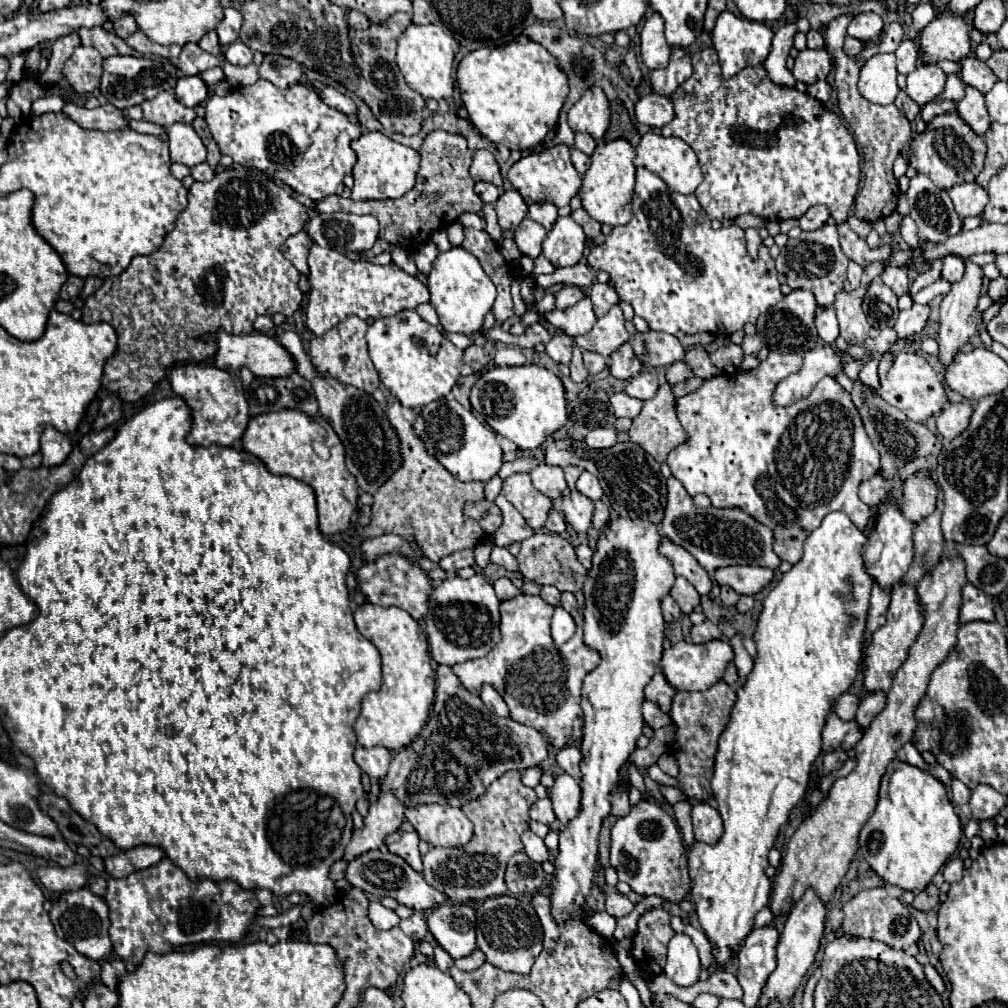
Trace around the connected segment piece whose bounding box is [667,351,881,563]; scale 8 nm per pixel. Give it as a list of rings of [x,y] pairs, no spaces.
[[[771,351],[769,357],[753,371],[733,375],[723,373],[705,379],[697,391],[677,401],[677,419],[683,425],[687,439],[667,457],[673,477],[683,483],[691,497],[705,493],[713,507],[737,507],[767,525],[773,531],[775,553],[789,563],[797,563],[801,559],[803,543],[831,511],[845,513],[851,523],[863,531],[869,525],[871,509],[857,497],[857,487],[861,481],[881,471],[879,453],[865,433],[851,395],[833,377],[823,377],[809,397],[793,405],[775,405],[775,387],[791,373],[797,373],[801,365],[801,353],[781,355]]]

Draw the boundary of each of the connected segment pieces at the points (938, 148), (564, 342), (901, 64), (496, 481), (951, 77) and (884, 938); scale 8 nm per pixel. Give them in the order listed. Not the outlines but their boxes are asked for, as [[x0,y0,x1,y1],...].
[[909,113,987,189],[545,335,573,365],[895,39,917,75],[485,477,501,501],[941,73,957,99],[843,887,921,949]]

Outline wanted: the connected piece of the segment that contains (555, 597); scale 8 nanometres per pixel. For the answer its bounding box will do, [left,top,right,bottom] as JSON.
[541,585,561,607]

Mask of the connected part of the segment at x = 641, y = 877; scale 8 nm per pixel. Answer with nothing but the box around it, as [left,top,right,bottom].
[611,799,691,903]

